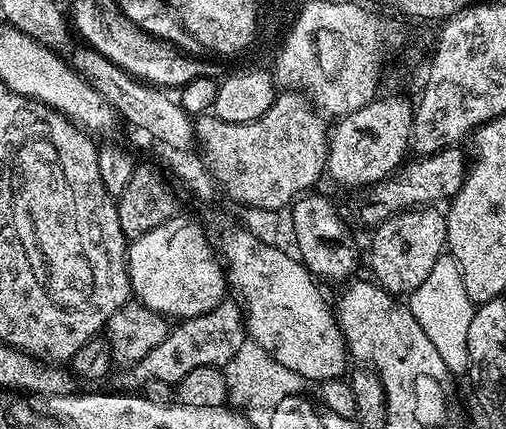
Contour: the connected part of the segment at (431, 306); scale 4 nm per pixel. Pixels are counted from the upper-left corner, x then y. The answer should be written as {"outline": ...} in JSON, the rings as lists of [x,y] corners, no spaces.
{"outline":[[[442,256],[433,264],[429,276],[425,277],[421,285],[409,294],[409,305],[413,316],[417,316],[417,324],[429,336],[433,348],[437,348],[441,360],[445,360],[448,370],[452,375],[468,369],[467,364],[467,333],[469,320],[473,320],[476,303],[469,300],[465,292],[465,284],[461,280],[461,272],[454,258]]]}

